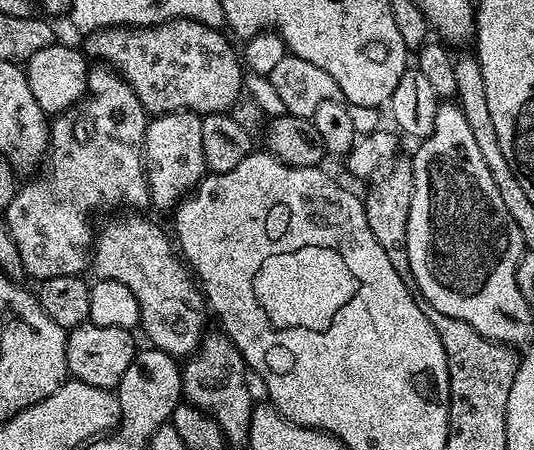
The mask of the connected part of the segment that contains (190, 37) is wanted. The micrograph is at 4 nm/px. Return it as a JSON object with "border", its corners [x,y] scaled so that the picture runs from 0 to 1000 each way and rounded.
{"border":[[[315,42],[292,60],[245,60],[213,56],[185,60],[165,71],[155,87],[155,113],[169,133],[187,136],[217,158],[281,258],[292,260],[330,247],[367,247],[371,256],[410,256],[431,244],[429,236],[455,211],[451,158],[455,140],[436,116],[436,104],[414,80],[416,71],[363,42]]]}

